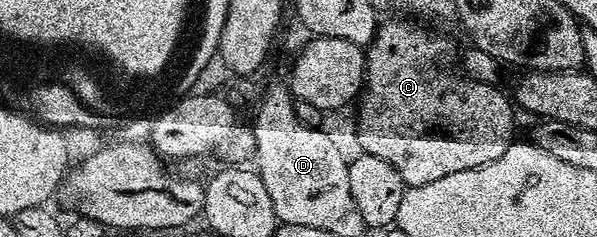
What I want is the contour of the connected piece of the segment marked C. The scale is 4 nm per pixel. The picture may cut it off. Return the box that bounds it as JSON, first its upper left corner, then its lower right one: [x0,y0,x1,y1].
[356,18,516,188]

